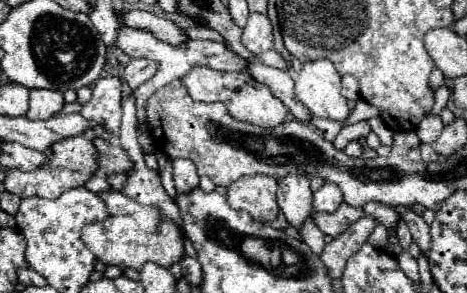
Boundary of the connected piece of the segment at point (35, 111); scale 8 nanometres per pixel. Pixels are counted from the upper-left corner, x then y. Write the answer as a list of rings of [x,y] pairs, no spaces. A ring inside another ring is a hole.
[[[33,89],[29,99],[29,111],[25,117],[29,119],[49,119],[63,109],[63,93],[51,89]]]

